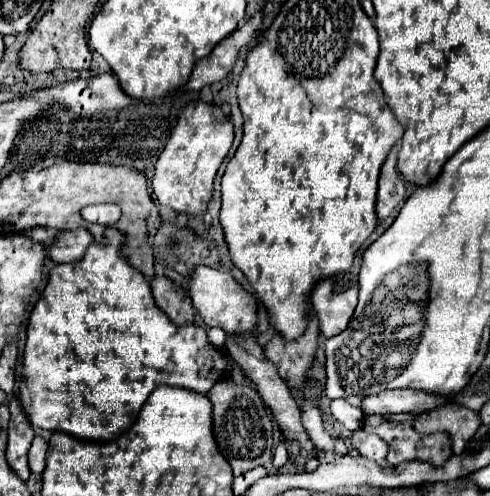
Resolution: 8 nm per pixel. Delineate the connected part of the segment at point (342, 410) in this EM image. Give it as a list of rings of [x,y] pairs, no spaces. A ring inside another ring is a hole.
[[[334,401],[332,403],[332,415],[344,425],[348,431],[356,431],[362,427],[362,411],[358,407],[352,407],[346,401]]]

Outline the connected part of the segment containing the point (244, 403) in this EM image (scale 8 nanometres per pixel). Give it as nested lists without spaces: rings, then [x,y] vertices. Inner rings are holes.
[[[224,379],[210,389],[208,397],[214,405],[214,437],[222,455],[232,465],[234,475],[238,477],[260,465],[268,467],[274,447],[274,423],[258,391],[252,385],[238,385],[230,379]]]

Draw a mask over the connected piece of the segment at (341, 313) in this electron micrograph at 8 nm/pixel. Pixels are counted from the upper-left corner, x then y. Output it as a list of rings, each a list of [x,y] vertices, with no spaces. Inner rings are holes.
[[[352,273],[320,279],[310,291],[310,305],[320,321],[320,335],[334,337],[346,329],[358,301],[358,281]]]

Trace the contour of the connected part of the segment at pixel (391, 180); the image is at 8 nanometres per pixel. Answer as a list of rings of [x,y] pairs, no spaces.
[[[398,145],[392,147],[392,151],[390,151],[388,159],[384,161],[382,171],[380,171],[378,195],[376,195],[376,217],[378,217],[378,221],[384,221],[406,193],[404,181],[398,179],[396,157],[398,157]]]

